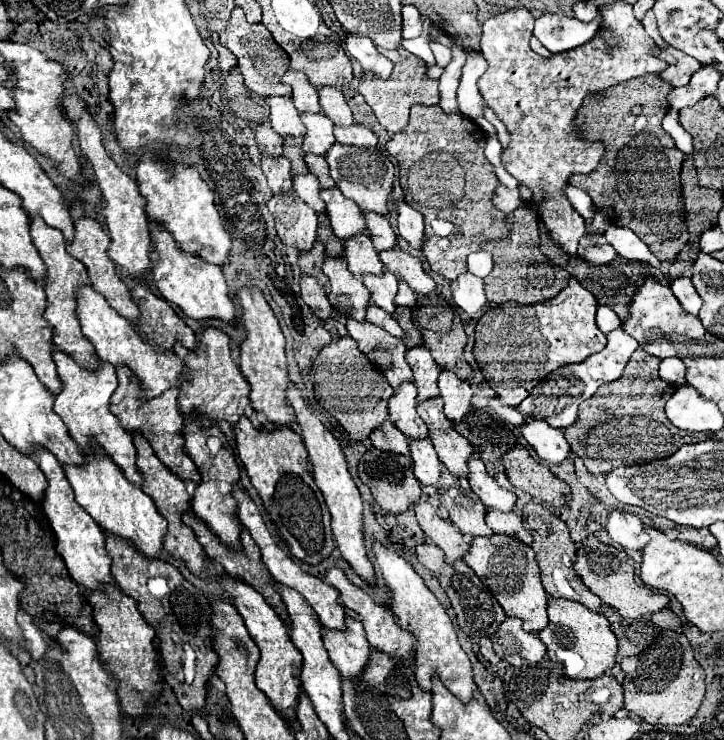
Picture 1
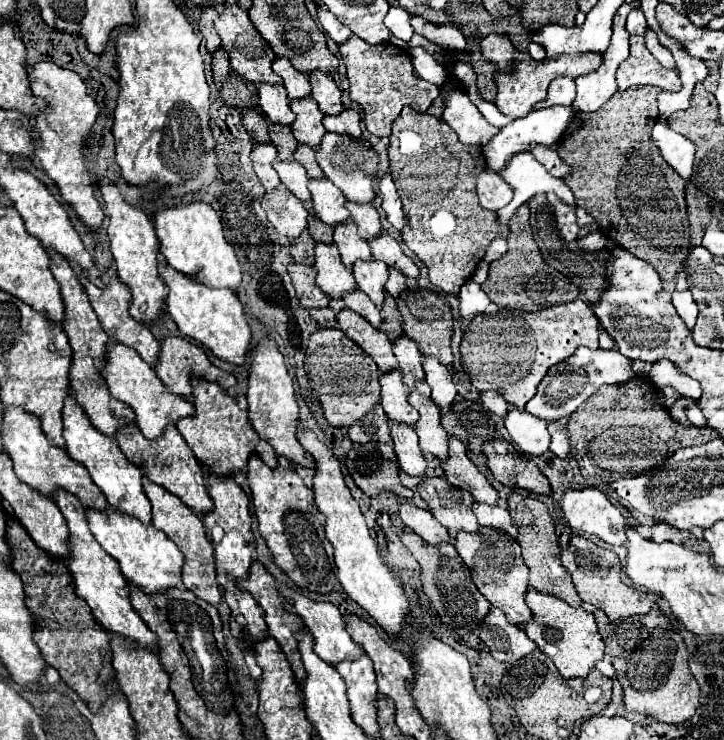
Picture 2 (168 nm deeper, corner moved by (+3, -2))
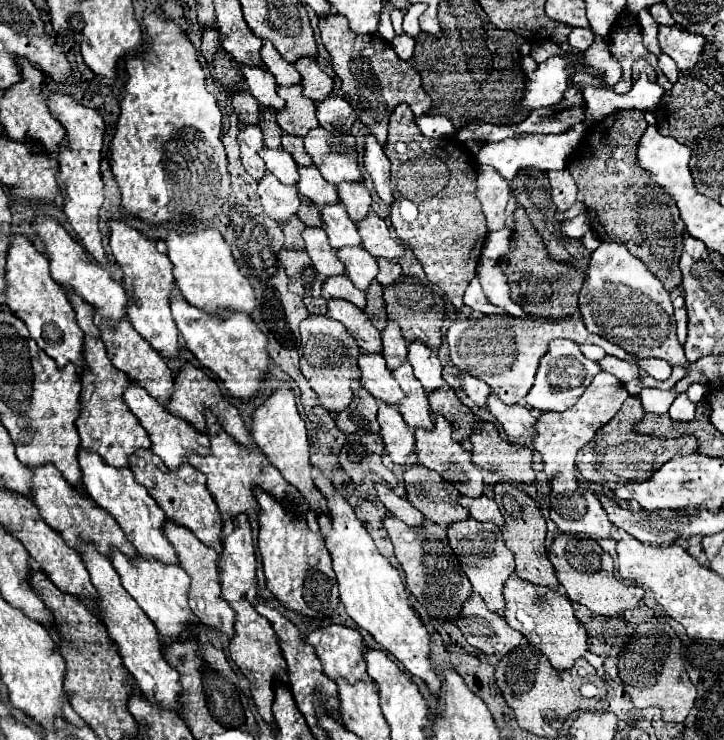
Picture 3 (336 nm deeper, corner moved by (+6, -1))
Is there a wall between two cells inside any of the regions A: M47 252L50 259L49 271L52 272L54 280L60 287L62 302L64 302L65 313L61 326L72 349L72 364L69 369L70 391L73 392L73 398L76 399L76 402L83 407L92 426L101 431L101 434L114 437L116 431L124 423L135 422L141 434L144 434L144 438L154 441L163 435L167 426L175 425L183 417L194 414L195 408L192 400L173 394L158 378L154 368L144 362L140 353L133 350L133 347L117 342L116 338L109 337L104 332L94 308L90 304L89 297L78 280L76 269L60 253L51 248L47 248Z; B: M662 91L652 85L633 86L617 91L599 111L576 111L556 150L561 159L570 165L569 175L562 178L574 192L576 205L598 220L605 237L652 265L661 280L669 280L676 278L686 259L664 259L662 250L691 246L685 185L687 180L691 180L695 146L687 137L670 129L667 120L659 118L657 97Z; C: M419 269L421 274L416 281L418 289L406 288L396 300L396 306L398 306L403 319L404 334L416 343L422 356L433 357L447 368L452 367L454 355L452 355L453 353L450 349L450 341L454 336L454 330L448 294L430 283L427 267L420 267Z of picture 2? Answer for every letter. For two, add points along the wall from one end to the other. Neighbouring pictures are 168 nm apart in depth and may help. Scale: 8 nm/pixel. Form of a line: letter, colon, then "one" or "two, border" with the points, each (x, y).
A: two, border (109, 337), (105, 342), (103, 363), (99, 371), (109, 392), (129, 406), (135, 421)
B: two, border (659, 118), (651, 128), (652, 140), (656, 144), (659, 155), (686, 180)
C: one

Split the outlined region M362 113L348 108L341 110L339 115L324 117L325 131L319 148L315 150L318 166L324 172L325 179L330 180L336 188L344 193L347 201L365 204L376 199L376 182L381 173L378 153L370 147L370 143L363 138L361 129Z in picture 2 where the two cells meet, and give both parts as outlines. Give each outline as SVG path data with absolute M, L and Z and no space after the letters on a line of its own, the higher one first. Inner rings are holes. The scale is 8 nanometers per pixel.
M348 108L341 110L339 115L328 115L324 117L323 125L325 131L338 133L339 135L349 135L349 137L363 138L361 129L362 113Z
M326 132L319 148L315 150L318 166L324 172L325 179L330 180L336 188L344 193L347 201L365 204L376 199L376 182L381 173L378 153L370 147L365 138Z

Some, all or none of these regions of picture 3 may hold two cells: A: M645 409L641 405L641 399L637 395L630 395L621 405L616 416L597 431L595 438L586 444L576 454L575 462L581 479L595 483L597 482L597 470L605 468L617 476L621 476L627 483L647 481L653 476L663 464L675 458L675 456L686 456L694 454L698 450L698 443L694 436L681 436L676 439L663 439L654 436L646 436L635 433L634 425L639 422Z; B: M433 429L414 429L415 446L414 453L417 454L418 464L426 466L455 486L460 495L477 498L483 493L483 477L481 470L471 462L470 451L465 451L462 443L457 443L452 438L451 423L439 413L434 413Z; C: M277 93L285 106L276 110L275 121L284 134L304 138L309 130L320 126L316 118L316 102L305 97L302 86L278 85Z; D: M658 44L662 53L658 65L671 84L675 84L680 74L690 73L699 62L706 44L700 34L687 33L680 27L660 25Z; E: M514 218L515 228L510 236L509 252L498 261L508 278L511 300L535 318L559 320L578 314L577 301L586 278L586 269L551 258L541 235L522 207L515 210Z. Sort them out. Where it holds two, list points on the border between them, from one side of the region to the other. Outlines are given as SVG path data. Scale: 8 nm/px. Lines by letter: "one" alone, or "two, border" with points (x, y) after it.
A: one
B: one
C: one
D: two, border (661, 53), (668, 55), (681, 73)
E: one

